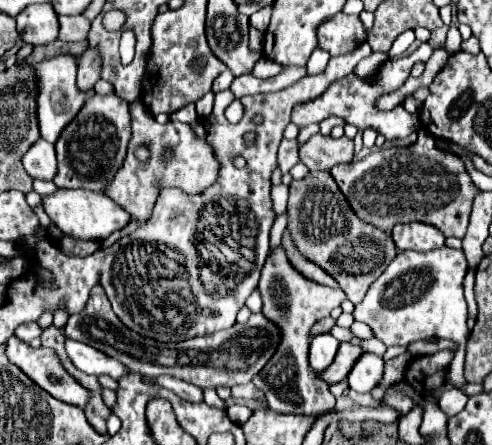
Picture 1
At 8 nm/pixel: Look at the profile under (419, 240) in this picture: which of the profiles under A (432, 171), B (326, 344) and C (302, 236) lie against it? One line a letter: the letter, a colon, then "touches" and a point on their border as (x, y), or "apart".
A: touches (420, 222)
B: apart
C: touches (394, 242)

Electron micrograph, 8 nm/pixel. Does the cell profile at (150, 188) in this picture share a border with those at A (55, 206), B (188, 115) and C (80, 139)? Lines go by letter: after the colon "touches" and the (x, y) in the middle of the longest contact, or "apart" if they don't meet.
A: touches (117, 204)
B: touches (180, 121)
C: touches (126, 147)

